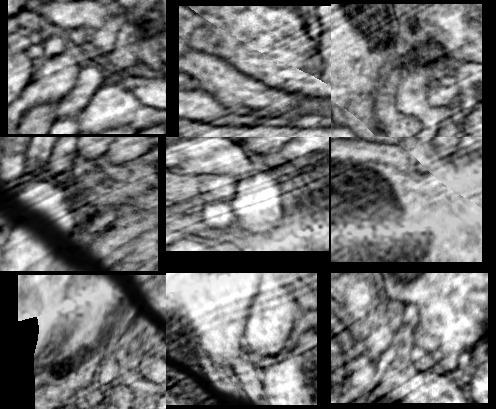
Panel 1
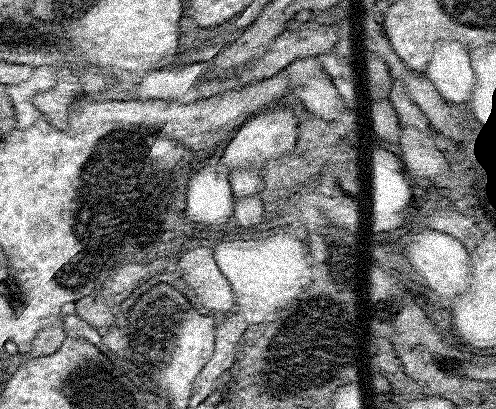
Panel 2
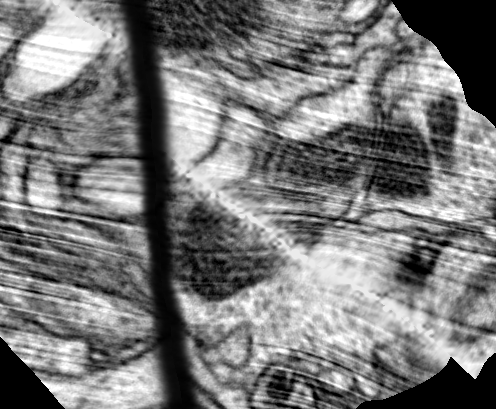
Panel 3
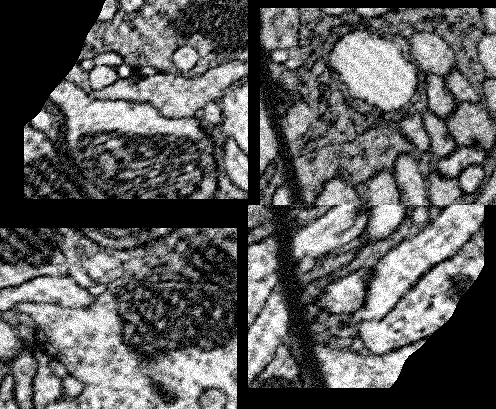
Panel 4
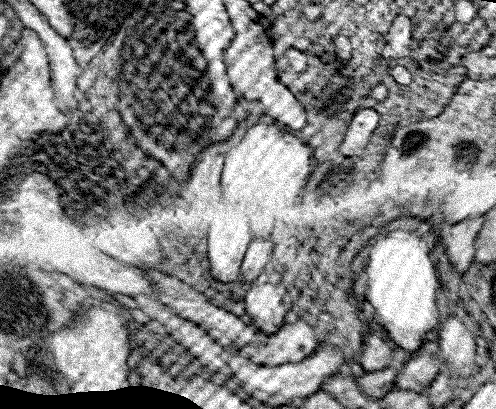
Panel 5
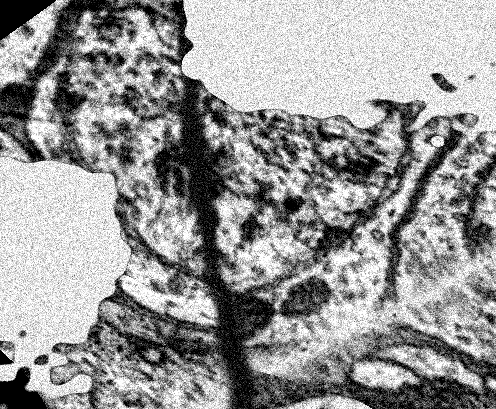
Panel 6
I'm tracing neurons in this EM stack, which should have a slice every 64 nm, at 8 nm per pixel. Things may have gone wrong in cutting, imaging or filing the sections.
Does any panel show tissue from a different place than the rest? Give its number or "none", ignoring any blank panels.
6

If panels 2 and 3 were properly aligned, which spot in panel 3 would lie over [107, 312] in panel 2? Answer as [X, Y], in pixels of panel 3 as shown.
[330, 197]

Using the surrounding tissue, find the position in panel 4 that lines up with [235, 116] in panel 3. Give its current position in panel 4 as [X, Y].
[215, 117]

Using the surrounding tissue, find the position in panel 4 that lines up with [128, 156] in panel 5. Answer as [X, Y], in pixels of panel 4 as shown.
[166, 268]

